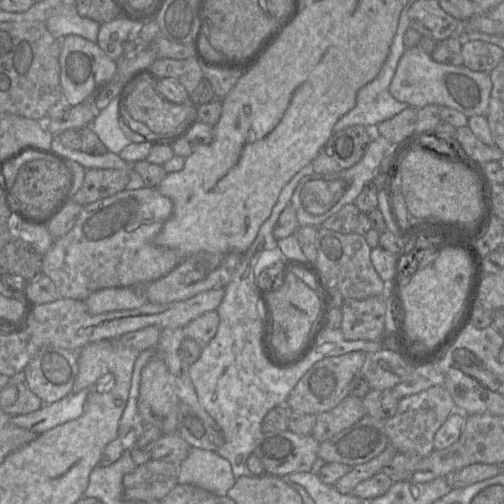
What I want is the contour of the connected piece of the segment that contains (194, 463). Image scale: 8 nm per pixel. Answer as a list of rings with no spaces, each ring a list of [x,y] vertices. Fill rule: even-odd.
[[[190,447],[187,458],[180,464],[178,483],[194,485],[218,497],[224,497],[236,483],[236,478],[229,461],[218,455],[217,452]]]

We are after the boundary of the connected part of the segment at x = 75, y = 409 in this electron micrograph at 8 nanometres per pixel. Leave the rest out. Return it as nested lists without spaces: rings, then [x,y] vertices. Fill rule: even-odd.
[[[89,389],[70,393],[65,398],[52,404],[44,404],[39,410],[26,414],[11,416],[11,423],[37,434],[47,432],[56,426],[79,418],[84,411],[84,404]]]

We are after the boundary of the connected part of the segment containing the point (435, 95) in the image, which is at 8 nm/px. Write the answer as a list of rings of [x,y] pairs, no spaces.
[[[416,46],[405,50],[389,86],[393,98],[410,107],[421,109],[436,104],[456,109],[468,118],[474,115],[486,116],[491,90],[492,81],[488,72],[472,71],[464,65],[438,63]]]

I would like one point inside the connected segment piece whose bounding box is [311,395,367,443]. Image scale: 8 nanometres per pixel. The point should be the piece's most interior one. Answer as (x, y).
(350, 410)

